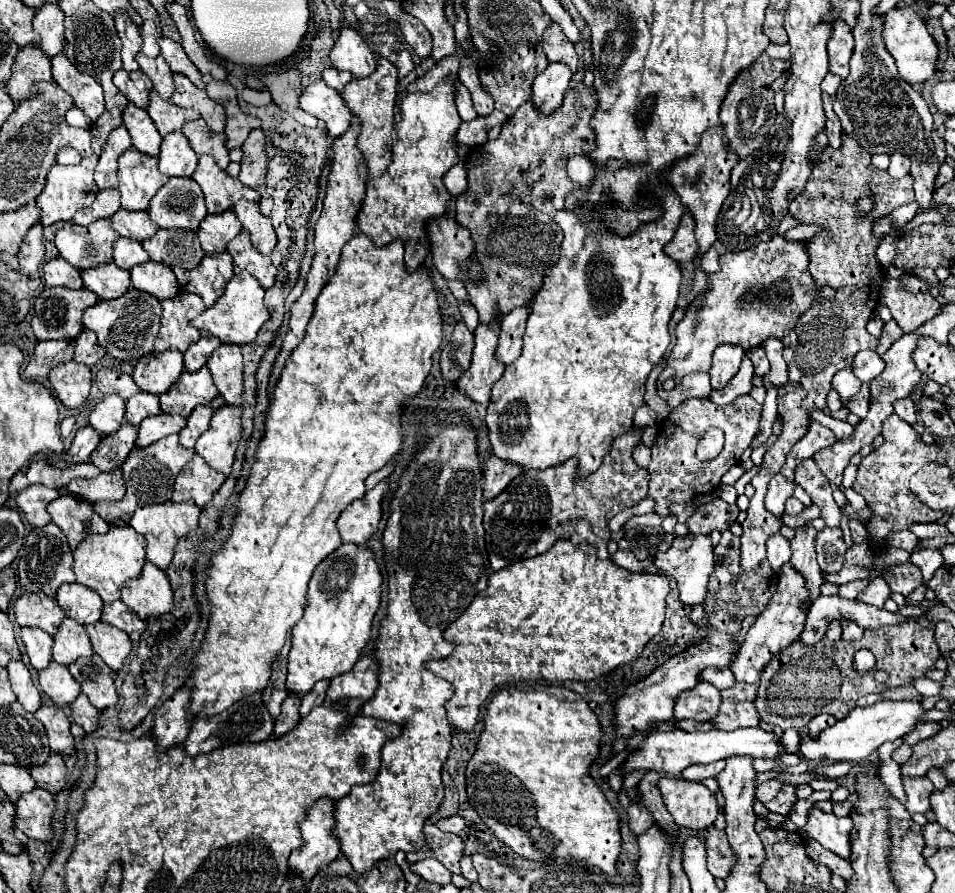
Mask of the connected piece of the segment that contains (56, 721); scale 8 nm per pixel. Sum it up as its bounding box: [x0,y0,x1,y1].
[35,706,75,754]

